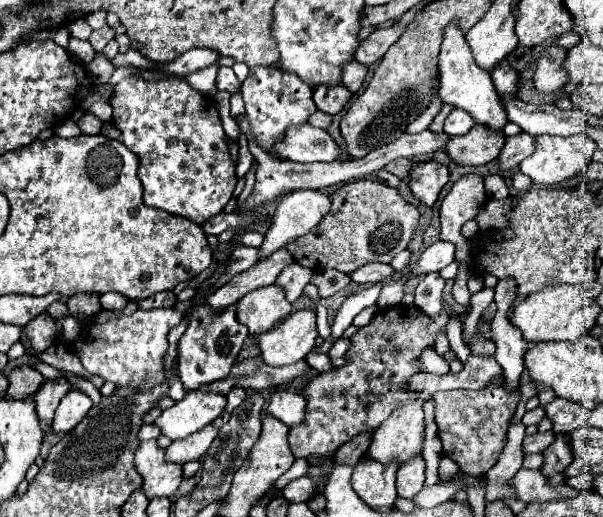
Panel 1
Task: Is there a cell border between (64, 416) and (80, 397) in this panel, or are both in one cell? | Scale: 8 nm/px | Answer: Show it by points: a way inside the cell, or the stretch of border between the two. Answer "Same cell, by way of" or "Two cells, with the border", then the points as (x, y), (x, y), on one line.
Same cell, by way of (69, 405)

